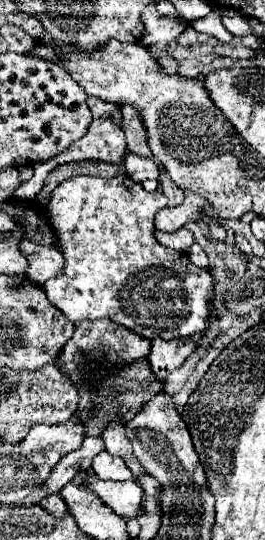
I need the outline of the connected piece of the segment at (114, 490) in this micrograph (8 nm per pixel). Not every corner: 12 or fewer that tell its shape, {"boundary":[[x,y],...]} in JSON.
{"boundary":[[93,471],[83,489],[123,517],[137,517],[143,489],[135,479],[103,481]]}

